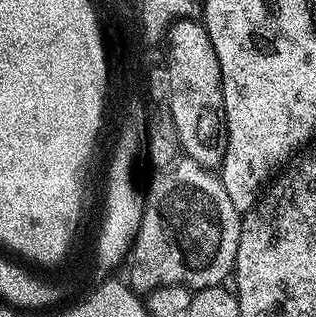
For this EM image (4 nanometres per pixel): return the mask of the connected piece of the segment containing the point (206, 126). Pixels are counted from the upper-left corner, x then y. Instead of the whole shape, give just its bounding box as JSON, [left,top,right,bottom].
[168,19,226,170]

